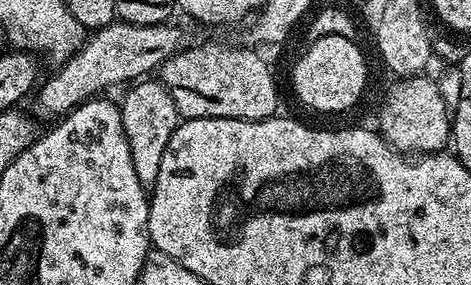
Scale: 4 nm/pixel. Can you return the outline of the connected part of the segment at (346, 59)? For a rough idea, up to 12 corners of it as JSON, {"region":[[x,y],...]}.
{"region":[[353,38],[307,42],[292,89],[320,113],[363,95],[368,65]]}

